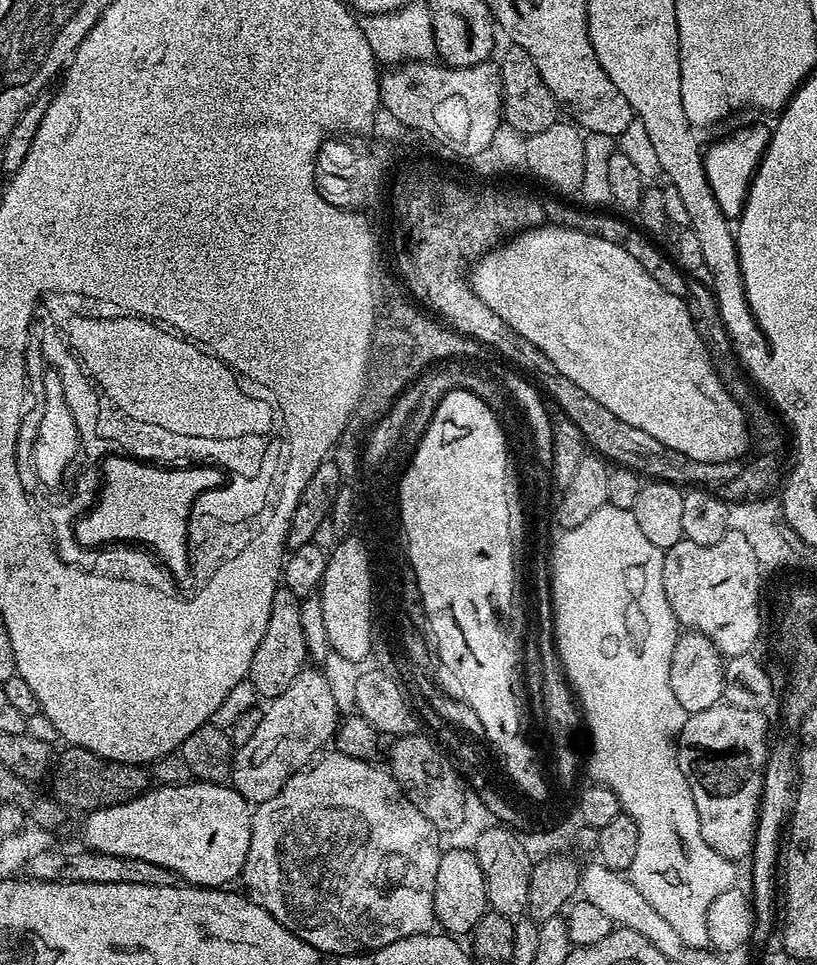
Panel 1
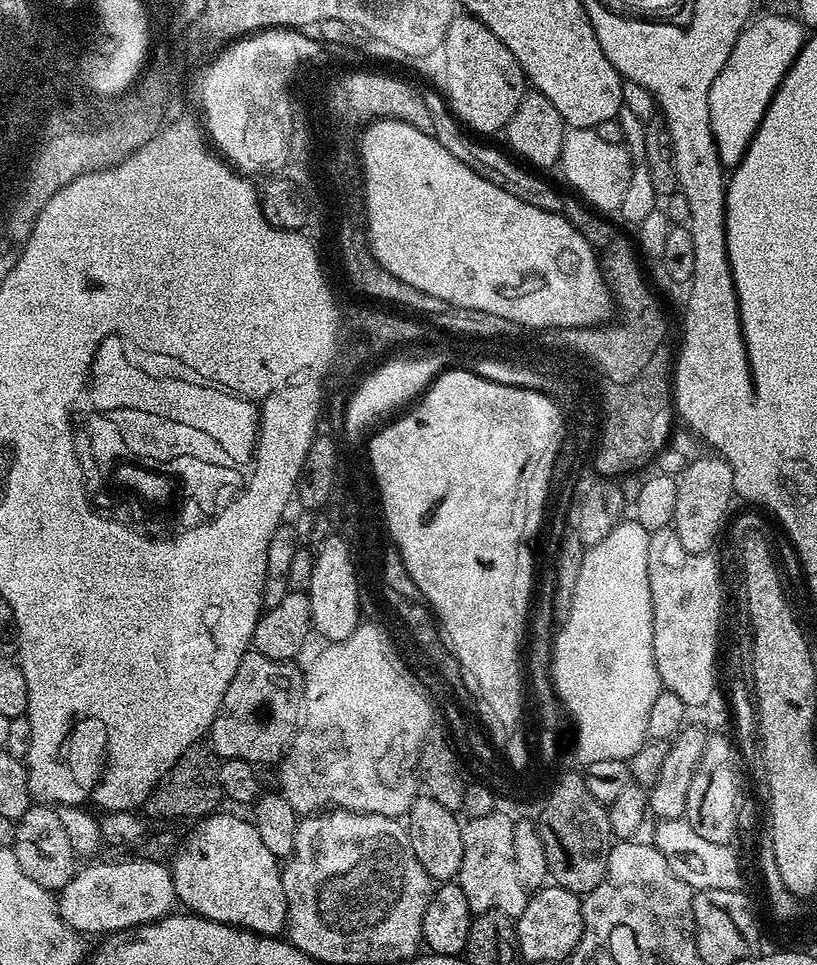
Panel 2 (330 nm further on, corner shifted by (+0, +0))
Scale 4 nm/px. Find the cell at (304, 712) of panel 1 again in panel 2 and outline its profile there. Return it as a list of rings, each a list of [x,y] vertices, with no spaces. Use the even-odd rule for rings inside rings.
[[[362,628],[356,636],[345,640],[334,640],[323,645],[325,648],[316,656],[316,661],[304,672],[304,702],[300,713],[300,723],[304,732],[295,742],[291,756],[288,756],[287,764],[284,764],[284,787],[280,789],[280,795],[286,800],[291,800],[290,806],[298,814],[319,814],[325,810],[343,810],[346,812],[365,812],[366,814],[382,814],[383,816],[403,817],[411,810],[412,803],[418,795],[418,769],[420,767],[420,751],[424,741],[430,733],[428,726],[428,704],[425,703],[423,692],[416,687],[416,681],[404,671],[392,648],[388,647],[388,641],[380,636],[374,628]]]

